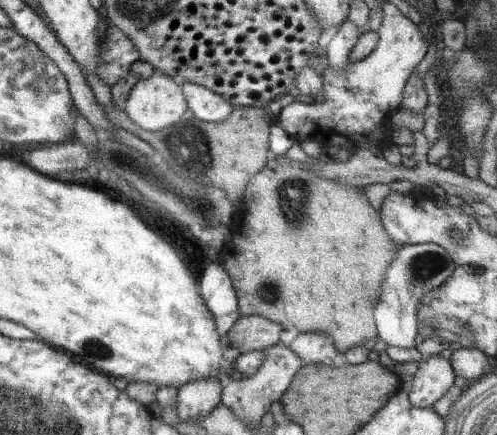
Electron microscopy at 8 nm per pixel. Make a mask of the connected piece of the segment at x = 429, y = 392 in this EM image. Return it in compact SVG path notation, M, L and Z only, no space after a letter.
M438 355L419 362L417 371L413 376L413 384L409 390L408 398L411 405L425 409L439 401L455 383L455 372L448 359Z

